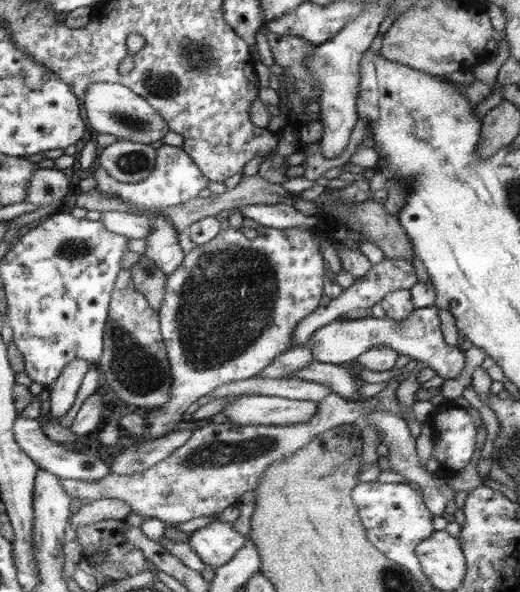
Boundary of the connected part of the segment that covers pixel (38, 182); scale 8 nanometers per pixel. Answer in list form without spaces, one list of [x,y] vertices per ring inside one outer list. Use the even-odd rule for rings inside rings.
[[[38,168],[30,178],[27,196],[24,202],[47,206],[55,199],[66,195],[72,190],[68,178],[62,170],[56,168]],[[71,185],[71,188],[69,188]]]

